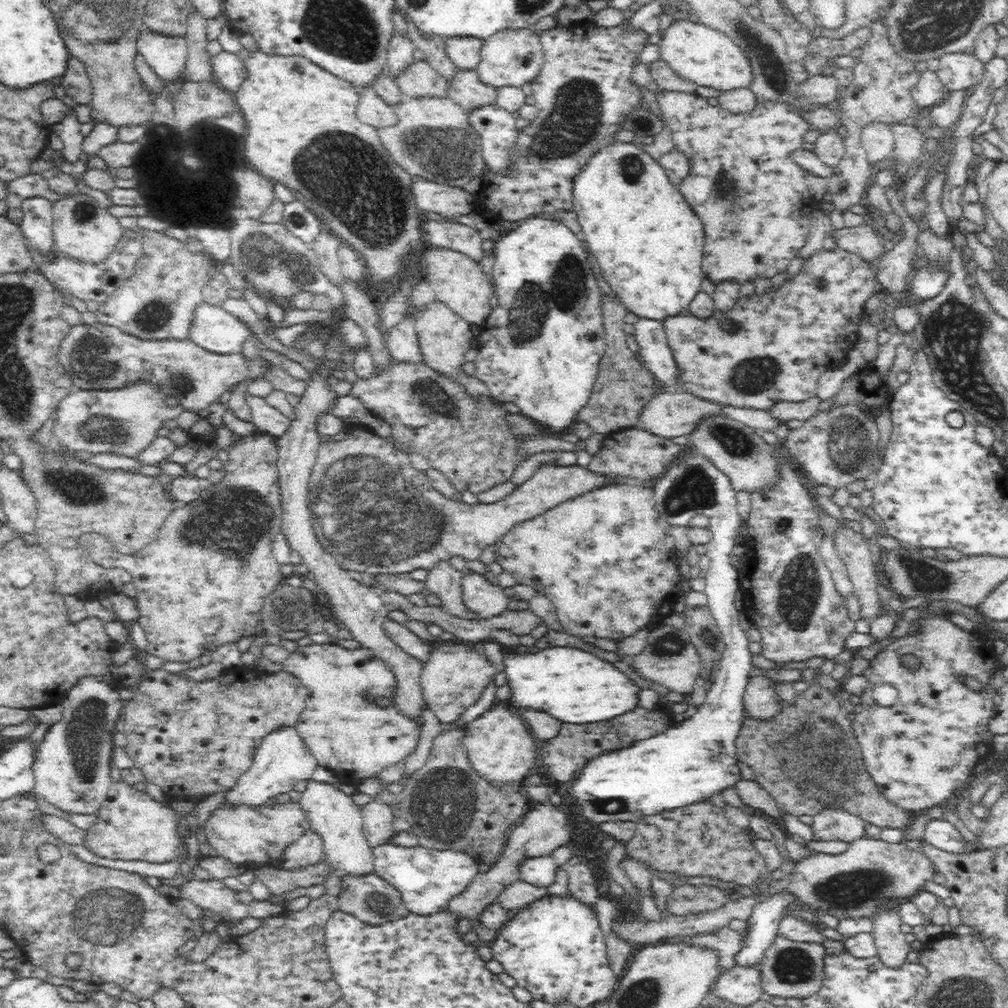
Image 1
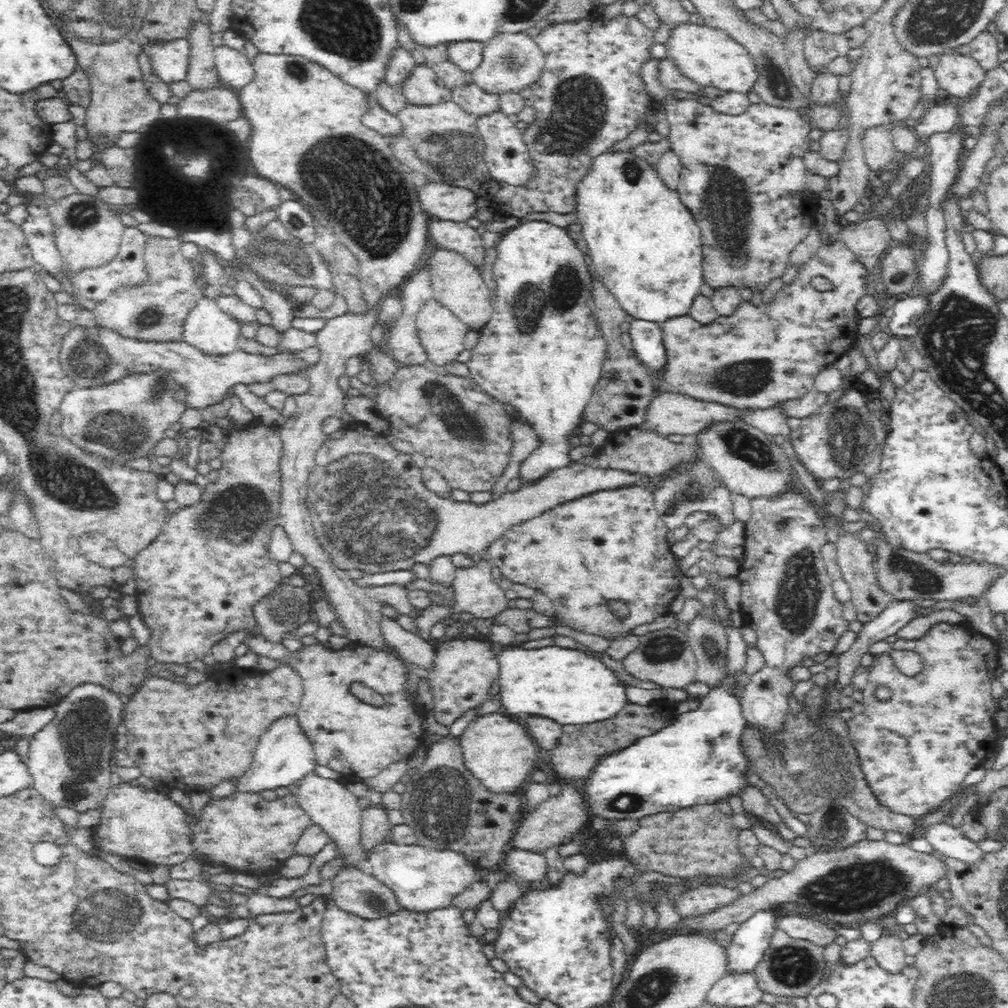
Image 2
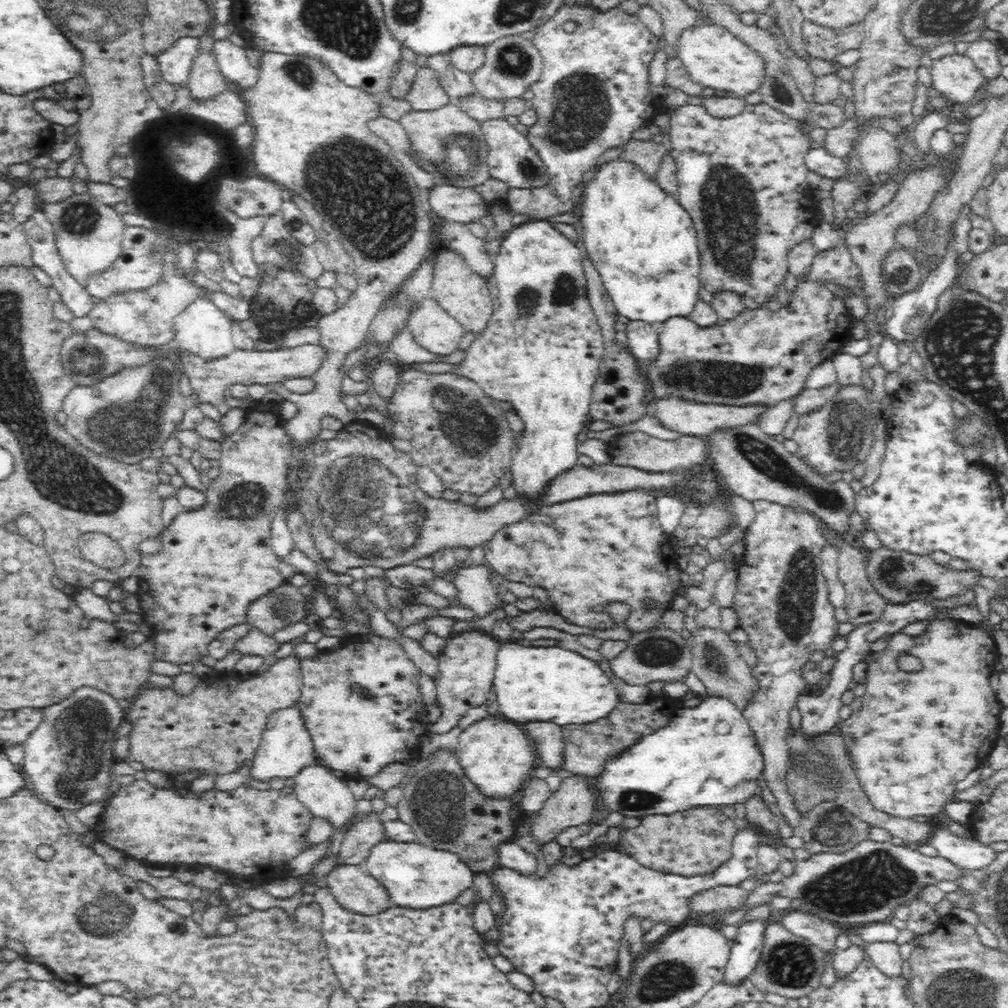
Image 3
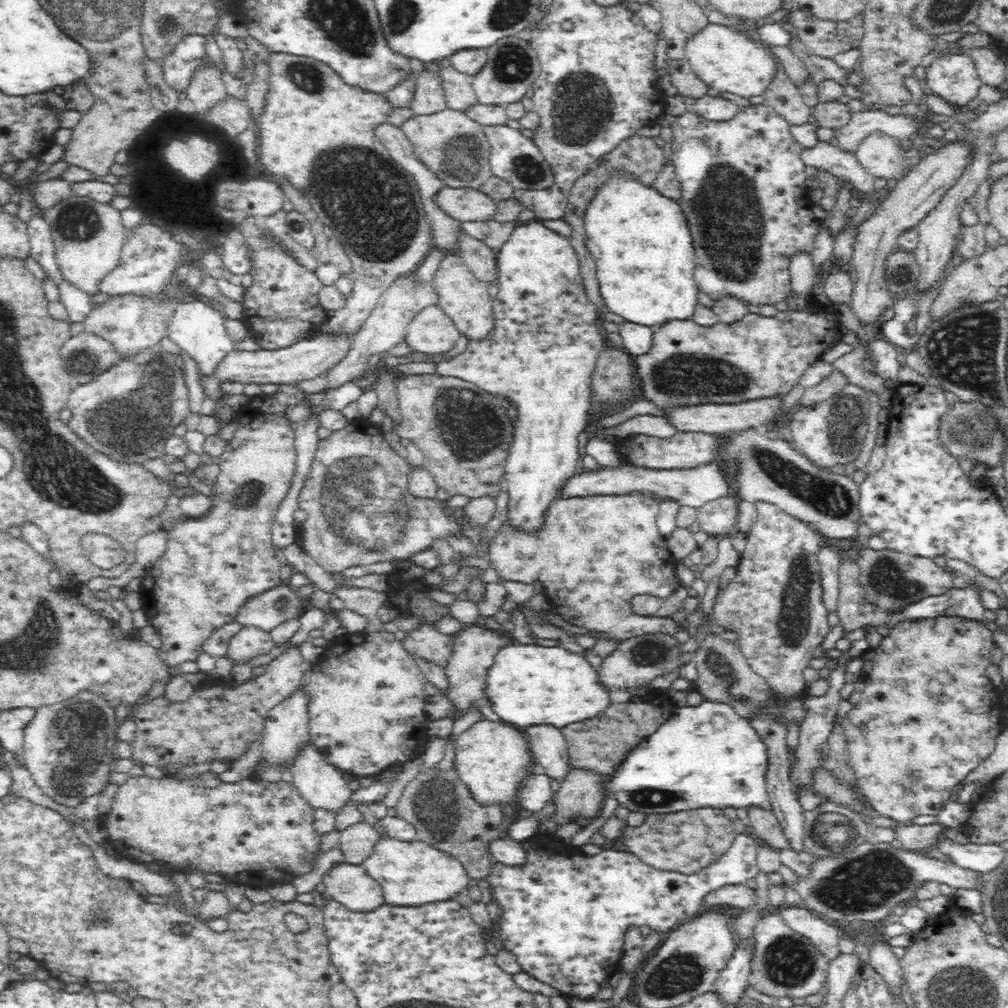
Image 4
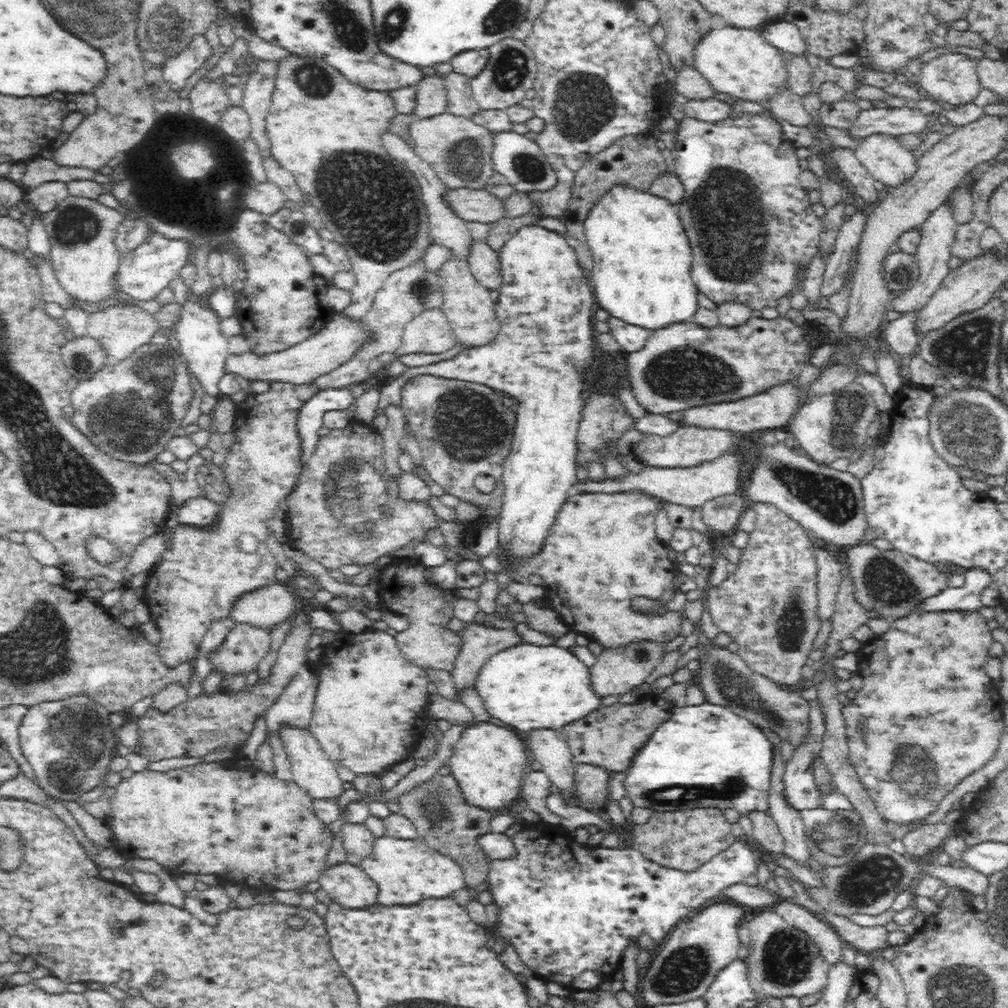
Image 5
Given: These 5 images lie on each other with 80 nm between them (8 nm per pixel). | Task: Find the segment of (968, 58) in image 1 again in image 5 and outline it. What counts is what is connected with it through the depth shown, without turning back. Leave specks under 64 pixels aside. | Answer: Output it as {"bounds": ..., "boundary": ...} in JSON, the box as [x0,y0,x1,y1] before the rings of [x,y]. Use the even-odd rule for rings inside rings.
{"bounds":[918,52,983,104],"boundary":[[[958,52],[936,57],[924,64],[918,76],[921,91],[942,104],[971,104],[983,88],[977,66],[976,59]]]}

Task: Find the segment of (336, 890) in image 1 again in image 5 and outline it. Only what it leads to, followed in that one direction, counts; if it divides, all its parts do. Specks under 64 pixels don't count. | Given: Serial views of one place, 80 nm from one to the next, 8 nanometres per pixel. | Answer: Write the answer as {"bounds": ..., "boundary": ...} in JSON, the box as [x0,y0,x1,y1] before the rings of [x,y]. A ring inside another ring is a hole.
{"bounds":[282,725,346,800],"boundary":[[[282,725],[282,746],[290,761],[293,781],[308,797],[314,800],[338,800],[344,796],[346,786],[344,780],[338,776],[337,764],[329,759],[327,754],[319,747],[318,741],[308,730],[293,728],[293,726]]]}

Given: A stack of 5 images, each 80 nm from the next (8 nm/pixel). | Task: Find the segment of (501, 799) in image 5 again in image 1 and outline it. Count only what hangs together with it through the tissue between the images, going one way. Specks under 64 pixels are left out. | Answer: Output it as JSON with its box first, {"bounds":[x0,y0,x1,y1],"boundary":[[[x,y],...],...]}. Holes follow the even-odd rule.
{"bounds":[463,706,538,784],"boundary":[[[494,706],[466,724],[463,744],[474,769],[492,783],[522,784],[532,774],[530,770],[538,768],[536,740],[530,736],[526,724],[506,706]]]}

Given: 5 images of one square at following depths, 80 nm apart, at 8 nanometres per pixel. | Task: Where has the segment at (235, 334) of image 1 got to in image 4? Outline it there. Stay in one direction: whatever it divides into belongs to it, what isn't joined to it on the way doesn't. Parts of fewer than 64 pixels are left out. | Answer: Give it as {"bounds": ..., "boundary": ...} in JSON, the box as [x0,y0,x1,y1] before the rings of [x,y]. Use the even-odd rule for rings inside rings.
{"bounds":[168,299,235,373],"boundary":[[[197,299],[188,300],[188,303],[183,303],[172,316],[169,322],[168,336],[170,340],[177,344],[182,352],[196,362],[199,372],[210,373],[215,369],[215,366],[235,348],[235,343],[232,342],[226,332],[226,316],[206,302],[201,302]]]}

